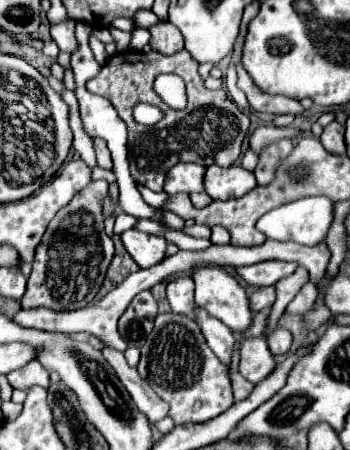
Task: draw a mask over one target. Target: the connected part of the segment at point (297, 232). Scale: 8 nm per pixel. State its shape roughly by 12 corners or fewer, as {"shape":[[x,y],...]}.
{"shape":[[325,196],[299,198],[263,214],[271,240],[315,246],[333,222]]}

